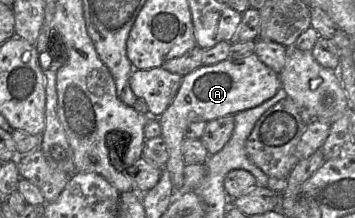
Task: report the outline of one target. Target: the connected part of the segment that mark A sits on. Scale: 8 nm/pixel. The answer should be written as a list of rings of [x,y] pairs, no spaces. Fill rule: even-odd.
[[[255,53],[242,58],[228,58],[213,65],[202,65],[185,75],[173,102],[158,118],[161,137],[167,144],[169,154],[165,169],[170,173],[174,191],[185,191],[183,179],[186,164],[182,154],[182,143],[190,123],[208,122],[254,108],[272,98],[280,88],[279,74],[266,66]]]

